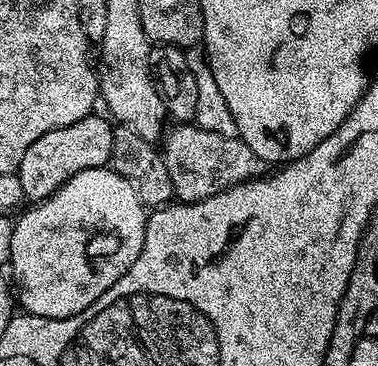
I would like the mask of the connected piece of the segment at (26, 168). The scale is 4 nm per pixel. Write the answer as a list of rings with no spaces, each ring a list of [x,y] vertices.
[[[98,115],[85,116],[80,122],[72,122],[72,126],[60,126],[60,130],[48,130],[44,138],[36,138],[36,142],[28,146],[16,173],[20,186],[24,186],[27,201],[48,200],[60,185],[80,174],[80,170],[104,168],[111,163],[114,128],[105,115]]]

